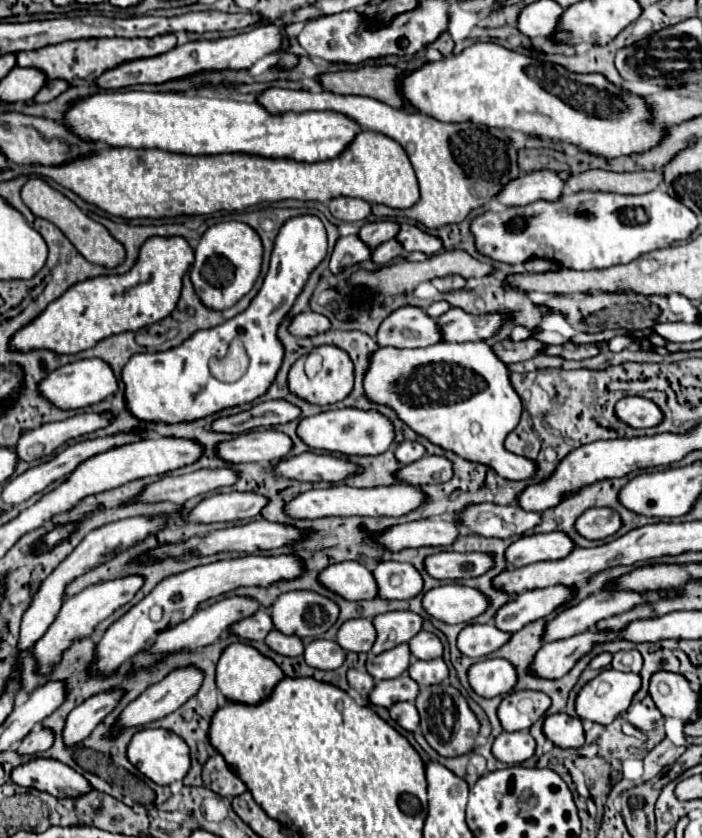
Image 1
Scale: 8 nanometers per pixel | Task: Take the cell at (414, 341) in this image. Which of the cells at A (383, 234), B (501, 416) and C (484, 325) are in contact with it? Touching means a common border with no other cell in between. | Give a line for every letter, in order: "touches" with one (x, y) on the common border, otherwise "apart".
A: apart
B: touches (408, 347)
C: touches (439, 330)

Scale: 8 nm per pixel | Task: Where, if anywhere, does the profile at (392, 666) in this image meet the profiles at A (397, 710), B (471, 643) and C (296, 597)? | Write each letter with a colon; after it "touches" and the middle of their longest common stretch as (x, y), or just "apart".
A: apart
B: apart
C: apart

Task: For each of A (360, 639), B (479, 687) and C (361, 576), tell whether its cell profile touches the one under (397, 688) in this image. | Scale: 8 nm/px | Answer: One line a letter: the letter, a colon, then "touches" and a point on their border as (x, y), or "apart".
A: apart
B: apart
C: apart

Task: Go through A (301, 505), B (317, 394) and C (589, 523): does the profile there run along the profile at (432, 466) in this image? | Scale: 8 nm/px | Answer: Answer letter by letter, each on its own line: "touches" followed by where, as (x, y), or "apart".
A: touches (408, 484)
B: apart
C: apart

